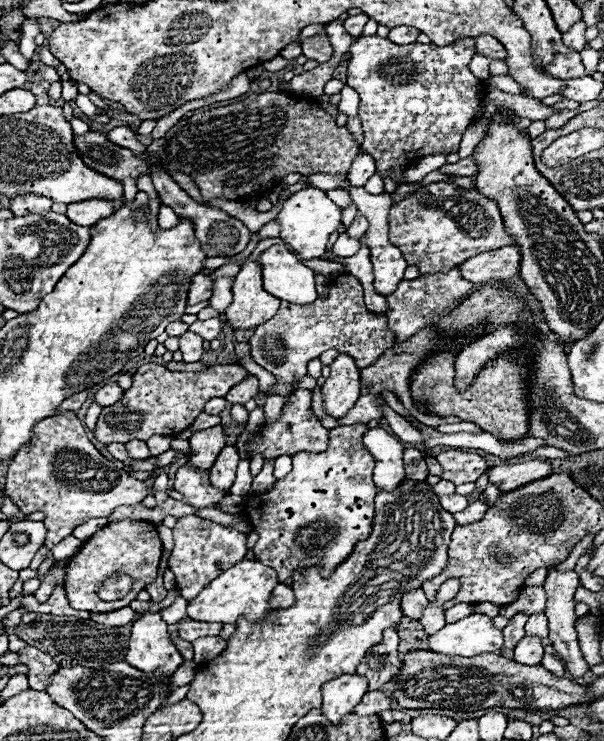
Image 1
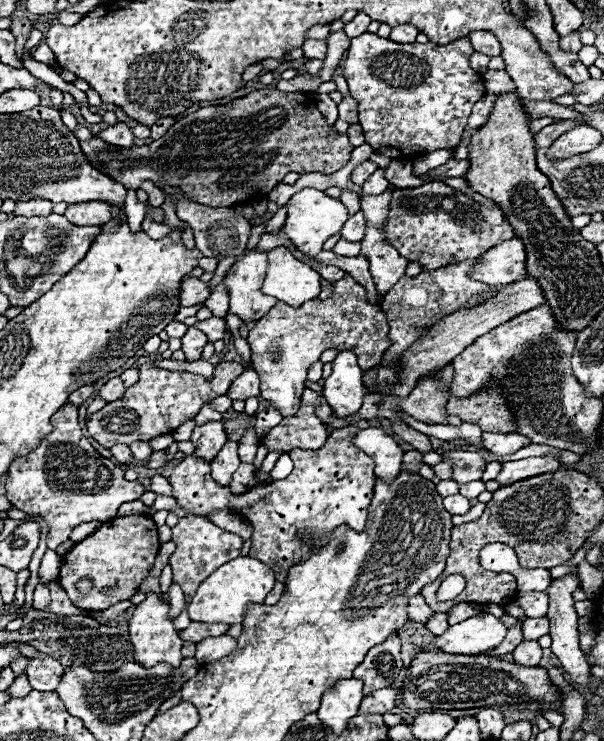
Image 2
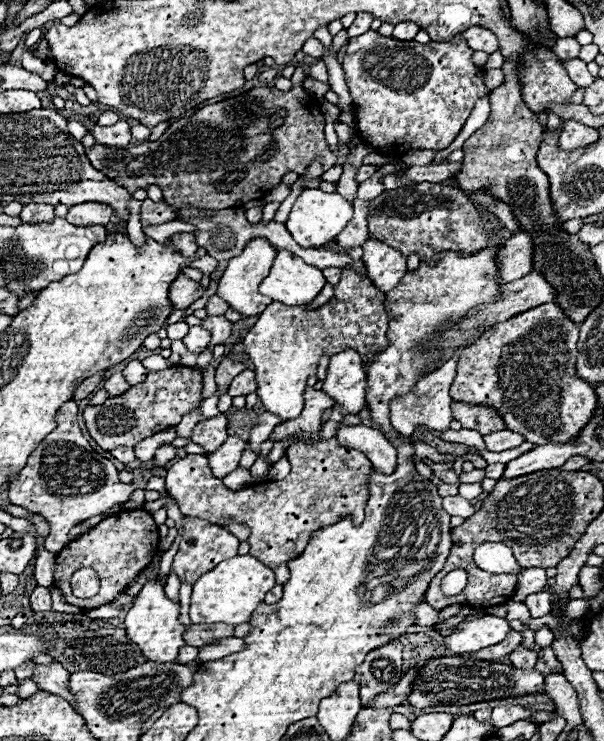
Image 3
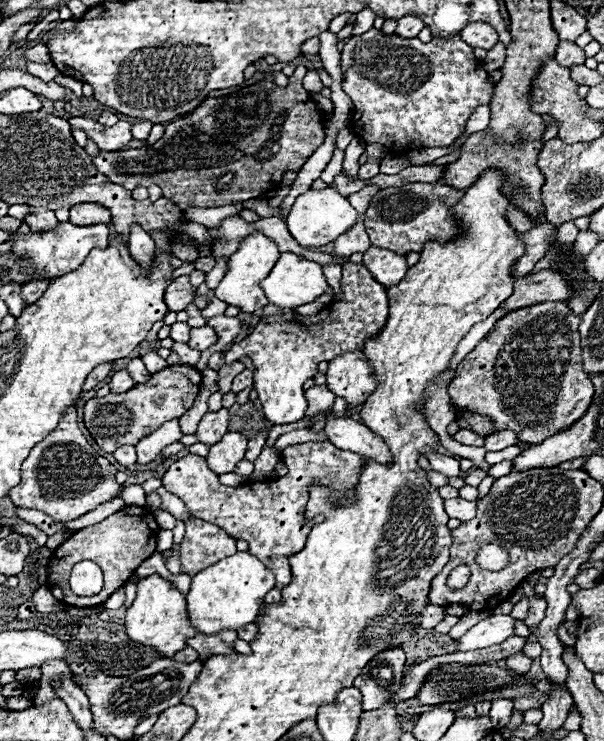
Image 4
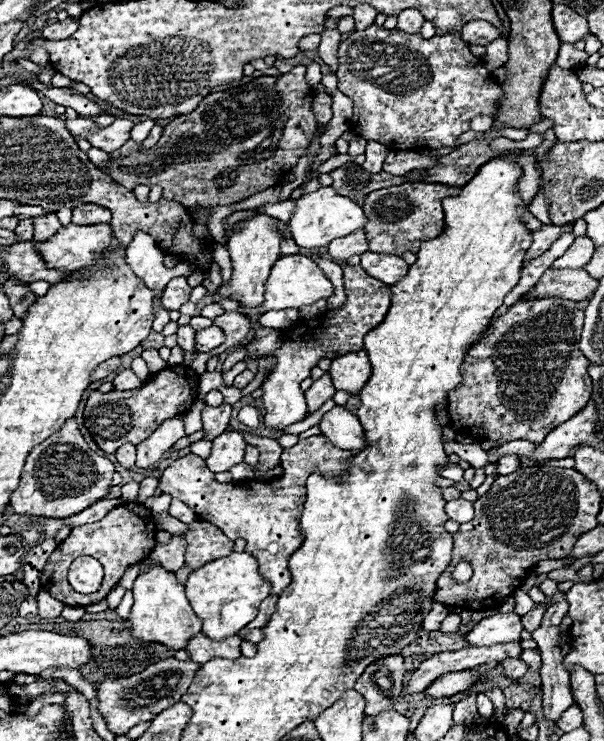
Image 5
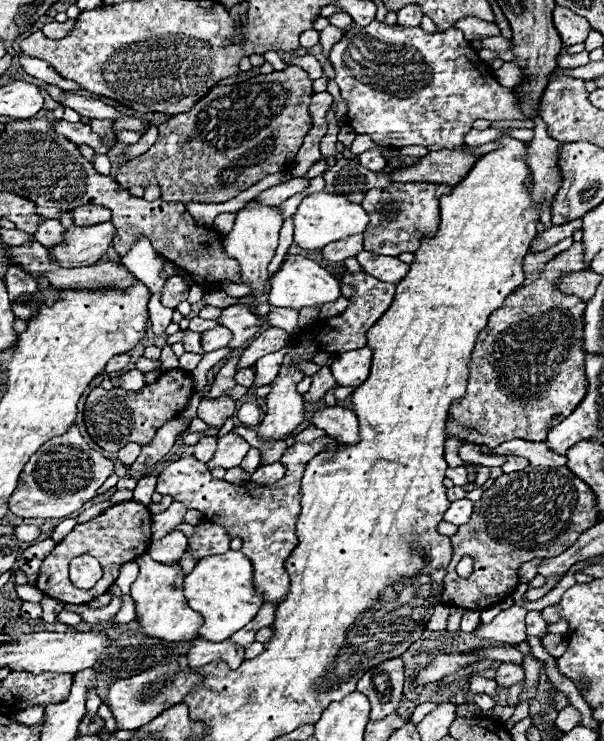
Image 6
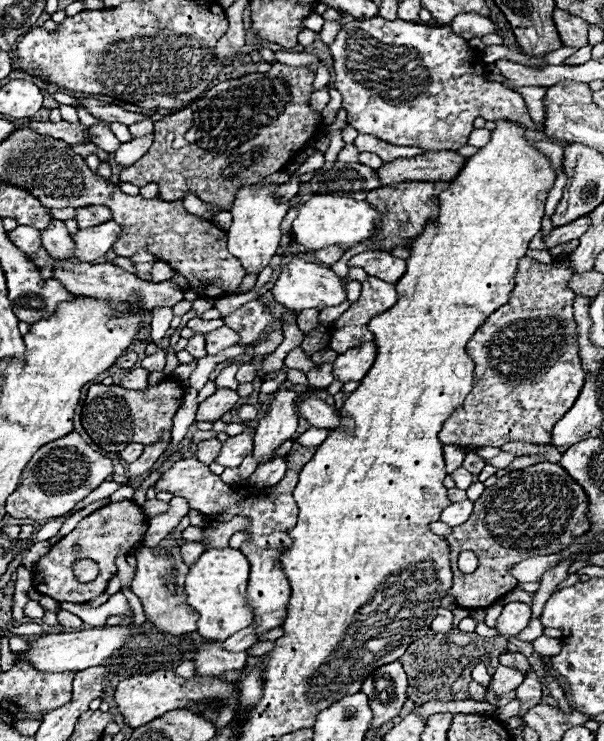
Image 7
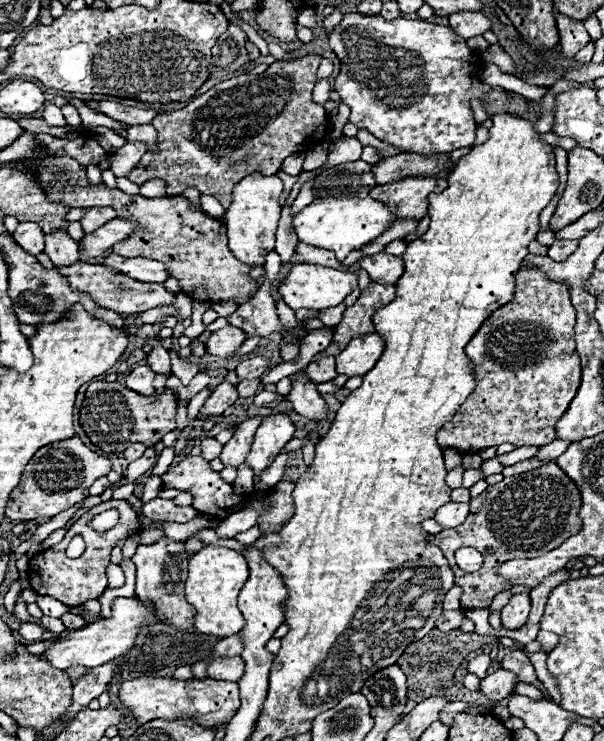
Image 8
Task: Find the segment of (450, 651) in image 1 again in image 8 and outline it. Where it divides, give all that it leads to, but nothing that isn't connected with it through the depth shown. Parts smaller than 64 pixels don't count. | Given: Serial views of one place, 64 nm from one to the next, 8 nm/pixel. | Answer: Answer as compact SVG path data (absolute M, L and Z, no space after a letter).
M526 592L516 594L504 608L502 608L502 626L506 630L518 630L524 626L530 614L530 598Z

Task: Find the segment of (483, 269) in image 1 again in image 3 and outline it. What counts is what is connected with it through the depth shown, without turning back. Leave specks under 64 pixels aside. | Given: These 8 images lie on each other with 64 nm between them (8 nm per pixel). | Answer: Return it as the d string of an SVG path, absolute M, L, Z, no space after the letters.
M518 232L508 238L496 252L496 278L498 282L512 282L532 272L532 238L526 232Z

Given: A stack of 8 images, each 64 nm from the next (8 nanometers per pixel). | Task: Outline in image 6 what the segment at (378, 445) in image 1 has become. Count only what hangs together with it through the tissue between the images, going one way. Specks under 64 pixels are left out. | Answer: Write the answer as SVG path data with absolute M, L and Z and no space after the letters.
M330 406L330 408L314 408L312 424L320 430L324 430L328 436L332 436L340 444L356 444L360 440L358 432L358 418L352 410L346 410L342 406Z

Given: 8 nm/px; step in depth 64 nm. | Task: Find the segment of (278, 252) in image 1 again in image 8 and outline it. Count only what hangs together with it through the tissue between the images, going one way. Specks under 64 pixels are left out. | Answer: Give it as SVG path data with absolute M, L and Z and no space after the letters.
M292 264L288 276L280 282L278 292L282 300L298 310L298 308L308 308L308 310L326 310L332 306L338 306L344 302L344 298L352 292L352 288L358 284L358 276L354 272L342 272L336 268L326 268L320 264Z

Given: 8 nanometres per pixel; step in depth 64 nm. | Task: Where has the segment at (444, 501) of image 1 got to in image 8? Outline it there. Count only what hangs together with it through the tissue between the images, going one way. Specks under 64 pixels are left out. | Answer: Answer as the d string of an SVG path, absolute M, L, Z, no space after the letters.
M448 502L436 512L434 520L438 524L442 524L444 528L456 528L466 520L468 512L470 512L470 504L468 502Z

